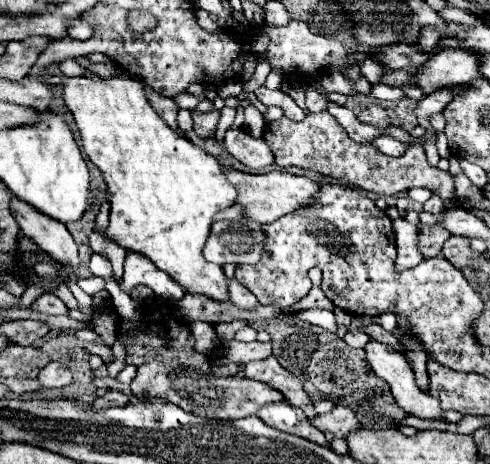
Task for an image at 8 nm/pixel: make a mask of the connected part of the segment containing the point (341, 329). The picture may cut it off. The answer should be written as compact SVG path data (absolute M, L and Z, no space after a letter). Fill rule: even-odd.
M338 307L334 309L333 313L336 320L336 334L340 338L342 338L344 334L346 334L346 332L348 331L348 327L352 320L352 315L344 312Z

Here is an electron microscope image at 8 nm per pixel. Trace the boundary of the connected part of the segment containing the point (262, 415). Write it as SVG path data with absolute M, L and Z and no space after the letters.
M276 402L276 404L266 404L260 412L258 418L264 420L268 426L306 438L318 446L330 448L330 442L324 438L324 434L310 424L310 420L300 412L300 408L288 404L288 402Z

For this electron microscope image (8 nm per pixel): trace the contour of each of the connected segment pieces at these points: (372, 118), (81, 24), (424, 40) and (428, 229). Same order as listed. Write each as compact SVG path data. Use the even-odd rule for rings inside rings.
M380 104L366 108L364 112L358 114L358 118L360 118L360 122L368 122L368 124L374 124L374 126L388 126L390 124L390 116L388 116L386 108L382 108Z
M74 20L74 22L68 22L68 36L70 38L76 38L76 40L86 40L90 38L94 32L94 28L84 22L84 20Z
M424 28L424 32L422 32L420 38L418 38L420 50L422 50L422 52L430 52L430 50L434 50L442 38L444 38L444 36L440 36L434 28Z
M422 226L418 234L418 248L424 258L438 256L442 250L442 244L450 238L450 232L442 226Z

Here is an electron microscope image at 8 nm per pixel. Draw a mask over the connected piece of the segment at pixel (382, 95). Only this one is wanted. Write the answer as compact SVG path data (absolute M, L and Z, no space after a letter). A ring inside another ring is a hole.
M376 84L372 86L372 92L370 92L374 98L384 101L384 100L391 100L394 101L395 99L401 99L405 97L404 92L401 88L398 87L390 87L385 84Z

